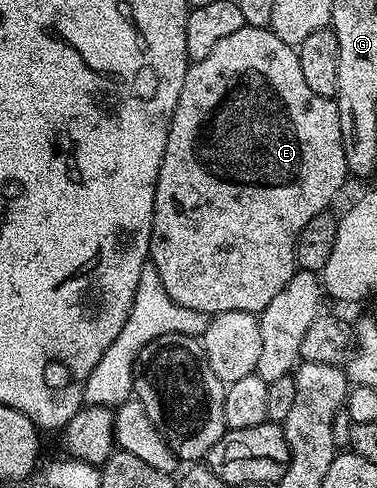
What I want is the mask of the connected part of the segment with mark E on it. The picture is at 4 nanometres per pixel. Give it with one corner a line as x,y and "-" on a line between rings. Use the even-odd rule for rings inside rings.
244,25
239,31
226,35
213,48
211,55
207,55
207,59
199,59
190,64
183,79
183,91
179,91
179,103
169,121
167,147
155,187
153,230
149,240
149,261
155,267
155,271
159,271
159,279
167,295
171,295
175,303
206,315
227,311
247,311
260,315
267,303
271,303
271,299
275,299
275,295
279,295
279,291
287,287
287,279
291,279
294,273
298,272
297,240
303,227
307,227
307,223
315,219
315,215
330,208
329,204
344,187
348,173
337,102
331,97
315,95
315,91
307,87
307,79
303,79
303,70
299,68
296,48
283,43
283,39
279,39
279,35
275,35
270,28
260,29

